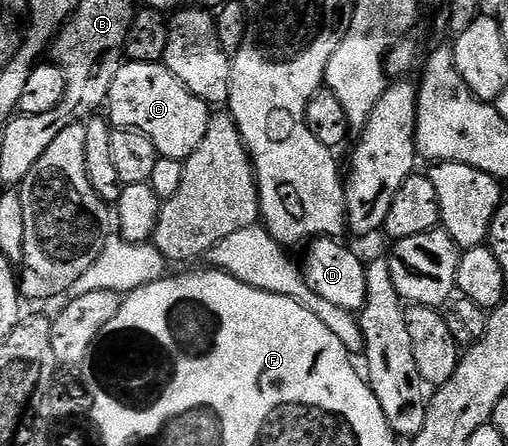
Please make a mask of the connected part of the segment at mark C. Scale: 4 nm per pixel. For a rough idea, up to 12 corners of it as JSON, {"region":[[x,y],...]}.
{"region":[[127,60],[105,112],[188,160],[213,115],[162,62]]}

